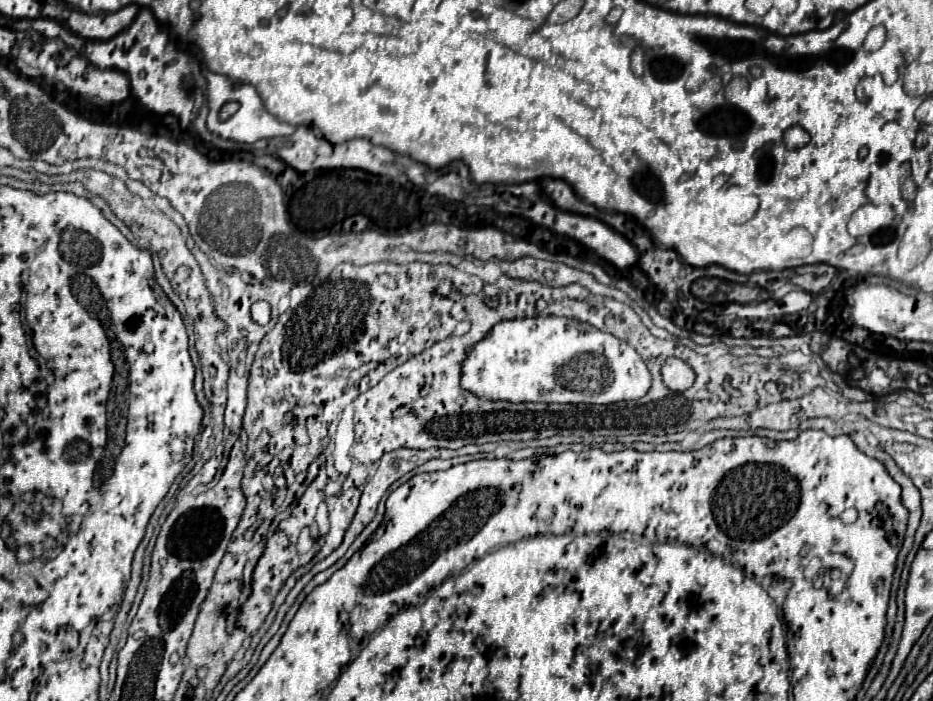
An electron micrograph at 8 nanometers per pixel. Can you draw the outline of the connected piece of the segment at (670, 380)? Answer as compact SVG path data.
M669 357L661 369L663 373L663 381L669 389L673 391L685 391L693 385L695 381L695 371L681 359L677 357Z

